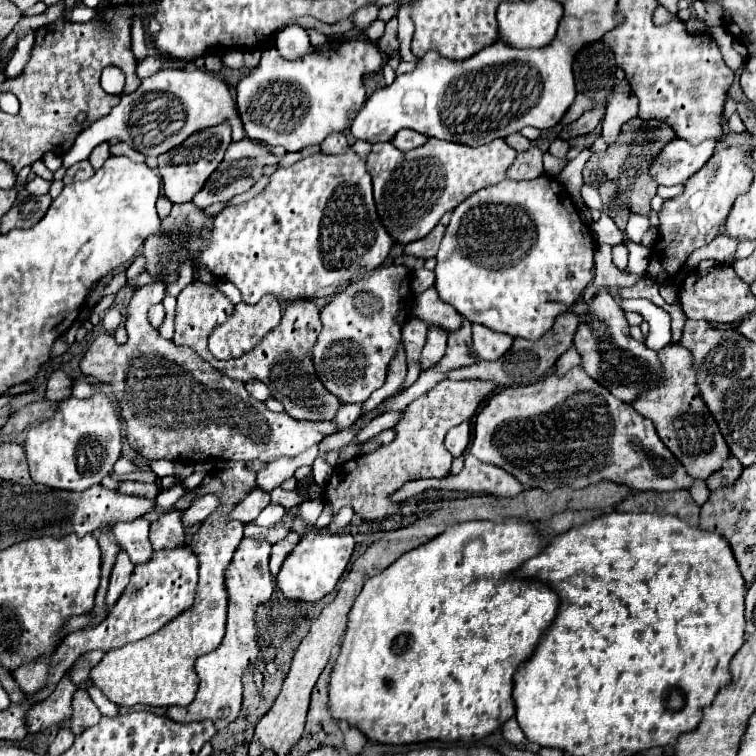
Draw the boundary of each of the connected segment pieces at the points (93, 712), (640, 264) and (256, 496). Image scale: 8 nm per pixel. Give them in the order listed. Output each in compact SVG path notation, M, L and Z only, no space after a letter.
M78 689L72 699L72 719L70 719L70 729L74 735L80 735L88 727L94 727L100 721L98 707L92 703L88 693L84 689Z
M624 239L623 244L629 250L627 271L640 277L645 276L651 255L651 249Z
M256 489L240 505L236 505L236 509L230 513L230 517L238 519L242 523L250 523L250 521L254 521L260 515L260 511L268 503L270 503L270 495L264 493L264 491L260 491L260 489Z

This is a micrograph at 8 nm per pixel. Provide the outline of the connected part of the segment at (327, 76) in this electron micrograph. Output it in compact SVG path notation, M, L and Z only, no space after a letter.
M344 41L338 49L332 49L332 47L316 49L316 47L310 45L310 49L308 49L306 55L302 55L302 57L298 57L298 59L292 59L292 61L284 59L284 57L278 53L276 47L270 47L270 49L262 51L262 59L260 59L258 67L256 67L252 73L244 75L244 77L240 79L240 83L236 85L236 91L238 91L238 113L240 113L240 119L242 119L242 123L244 123L244 131L246 131L246 135L248 135L250 139L254 139L254 141L262 141L262 143L266 143L266 145L282 145L282 147L288 149L288 151L302 151L304 147L320 145L330 133L340 133L340 131L344 131L344 129L350 127L352 119L356 117L356 113L360 111L360 107L362 107L364 101L366 101L366 91L364 91L364 83L362 83L364 71L378 71L380 67L382 67L382 55L380 55L380 51L376 49L376 45L366 43L366 41Z

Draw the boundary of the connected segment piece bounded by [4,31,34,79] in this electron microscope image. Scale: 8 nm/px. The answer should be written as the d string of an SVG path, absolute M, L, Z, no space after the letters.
M28 31L28 33L18 41L12 57L8 59L8 63L6 63L6 67L4 67L4 75L6 75L8 79L14 79L14 77L18 77L18 75L22 73L28 57L30 57L32 45L34 45L34 35Z

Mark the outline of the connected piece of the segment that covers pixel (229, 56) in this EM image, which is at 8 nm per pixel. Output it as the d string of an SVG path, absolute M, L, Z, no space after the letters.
M231 48L225 51L222 55L221 59L226 67L230 67L230 69L244 69L242 67L242 51L238 48Z

